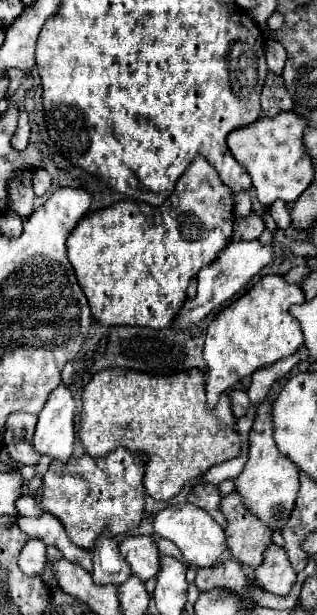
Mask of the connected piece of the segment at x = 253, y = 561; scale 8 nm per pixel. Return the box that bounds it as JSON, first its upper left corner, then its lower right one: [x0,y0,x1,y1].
[220,492,272,566]

